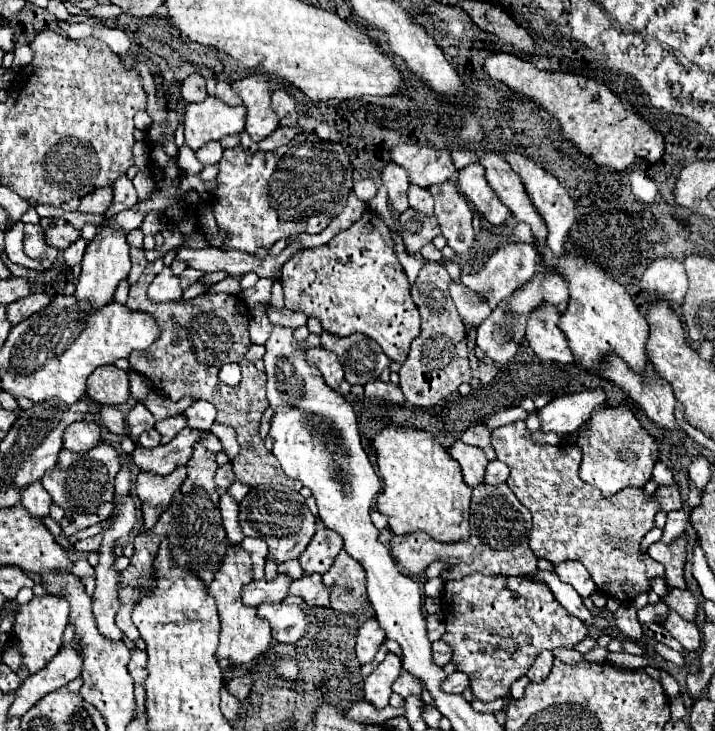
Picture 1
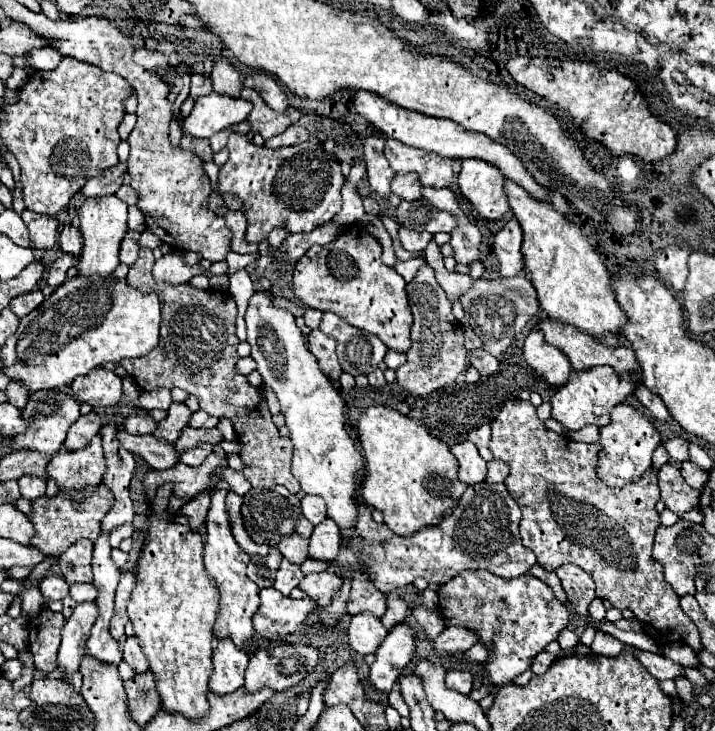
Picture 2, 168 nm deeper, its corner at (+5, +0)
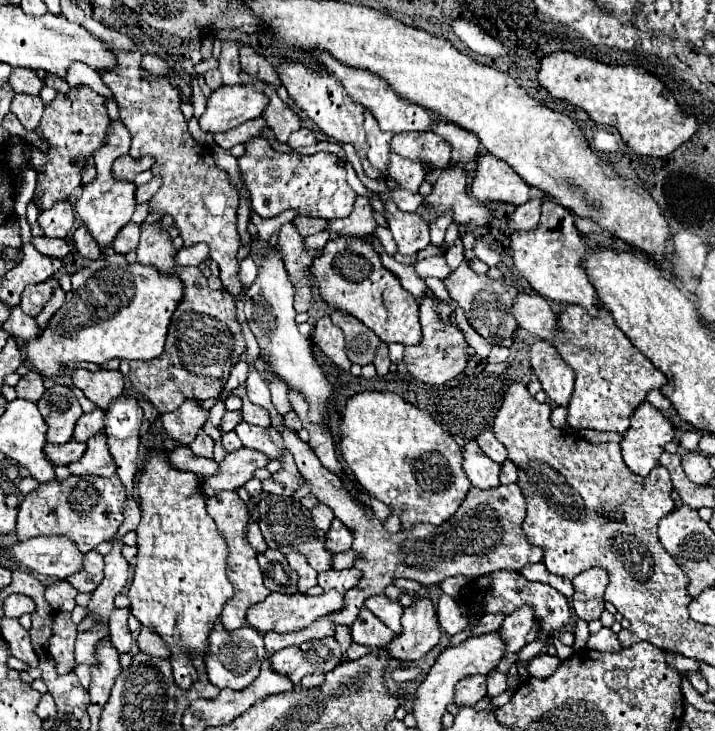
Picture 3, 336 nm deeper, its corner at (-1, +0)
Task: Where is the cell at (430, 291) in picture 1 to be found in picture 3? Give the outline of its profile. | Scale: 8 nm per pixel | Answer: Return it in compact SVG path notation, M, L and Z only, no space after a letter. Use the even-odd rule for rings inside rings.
M428 290L428 296L418 302L420 304L420 324L422 324L422 342L418 346L408 346L404 352L404 362L408 366L408 372L430 386L440 386L448 380L454 380L458 374L462 374L468 366L468 342L458 328L458 324L444 324L440 316L436 316L436 304L438 298L432 290Z

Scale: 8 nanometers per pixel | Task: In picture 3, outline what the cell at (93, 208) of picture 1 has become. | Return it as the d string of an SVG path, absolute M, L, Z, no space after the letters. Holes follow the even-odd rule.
M120 156L114 160L112 164L112 174L118 180L126 180L126 182L134 182L134 178L144 172L150 170L154 158L152 156L144 156L144 158L132 158L132 156Z

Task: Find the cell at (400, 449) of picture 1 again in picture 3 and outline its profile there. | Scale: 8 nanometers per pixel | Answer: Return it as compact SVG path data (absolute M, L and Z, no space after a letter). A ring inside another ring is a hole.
M364 392L352 396L346 402L340 434L340 452L354 478L370 496L384 502L400 518L402 530L408 530L420 522L430 522L434 526L444 524L458 510L472 486L470 480L464 476L462 448L454 442L454 438L446 430L442 430L442 426L436 424L428 412L418 410L398 394Z

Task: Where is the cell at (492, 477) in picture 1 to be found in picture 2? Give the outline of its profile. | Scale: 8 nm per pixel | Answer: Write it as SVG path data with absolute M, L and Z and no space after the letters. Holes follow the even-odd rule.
M492 460L492 462L488 462L486 482L490 482L490 484L494 484L494 482L504 482L506 476L508 476L508 472L510 472L510 468L508 468L506 462L502 462L502 460Z

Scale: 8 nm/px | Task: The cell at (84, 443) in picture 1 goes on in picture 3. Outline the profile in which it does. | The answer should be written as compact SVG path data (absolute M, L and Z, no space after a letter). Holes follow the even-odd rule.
M96 408L90 414L82 414L80 420L76 422L76 430L74 430L74 440L76 442L88 442L88 438L92 438L94 434L104 430L104 412L100 408Z

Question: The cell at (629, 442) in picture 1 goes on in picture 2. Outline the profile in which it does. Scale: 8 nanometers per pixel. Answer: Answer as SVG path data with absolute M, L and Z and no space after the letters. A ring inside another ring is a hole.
M618 404L612 410L612 422L606 428L600 428L602 452L598 458L598 476L606 484L624 486L642 476L652 466L652 452L660 444L658 428L636 408L628 404Z

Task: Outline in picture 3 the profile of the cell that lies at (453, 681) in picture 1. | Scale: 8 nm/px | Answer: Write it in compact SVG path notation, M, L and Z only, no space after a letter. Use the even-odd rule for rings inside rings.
M468 676L456 686L456 704L476 704L486 696L486 676Z

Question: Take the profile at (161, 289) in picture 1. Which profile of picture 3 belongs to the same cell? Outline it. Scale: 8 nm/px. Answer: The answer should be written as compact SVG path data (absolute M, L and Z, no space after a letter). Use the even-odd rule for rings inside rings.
M196 244L190 248L182 248L176 254L176 266L198 266L204 258L208 258L208 246Z

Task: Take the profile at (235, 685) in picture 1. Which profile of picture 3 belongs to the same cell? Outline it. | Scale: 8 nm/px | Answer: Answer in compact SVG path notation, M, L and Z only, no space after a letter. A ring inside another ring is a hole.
M322 638L274 652L268 656L268 662L276 674L290 678L294 688L300 688L300 680L304 676L334 670L338 666L340 652L340 644L334 638Z

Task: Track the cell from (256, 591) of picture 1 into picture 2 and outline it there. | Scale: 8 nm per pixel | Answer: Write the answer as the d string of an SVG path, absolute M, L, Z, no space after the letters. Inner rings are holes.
M282 558L280 570L278 570L278 574L276 574L274 588L276 588L278 592L282 592L284 596L288 596L288 594L290 594L290 592L300 584L302 578L304 578L304 574L302 574L300 566L296 566L296 564L288 562L286 558Z

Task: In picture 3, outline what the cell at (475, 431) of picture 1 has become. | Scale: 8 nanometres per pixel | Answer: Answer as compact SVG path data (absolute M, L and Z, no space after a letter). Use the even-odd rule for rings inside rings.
M492 430L482 432L482 434L476 438L476 442L478 442L478 446L480 446L494 462L504 464L504 460L506 460L506 448L496 440L496 436L494 436Z

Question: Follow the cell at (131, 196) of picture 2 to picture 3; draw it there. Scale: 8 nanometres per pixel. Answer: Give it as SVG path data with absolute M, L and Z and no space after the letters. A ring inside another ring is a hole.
M152 178L148 184L138 186L138 188L136 188L136 204L148 202L148 200L156 194L158 188L160 188L160 180L158 180L158 178Z

